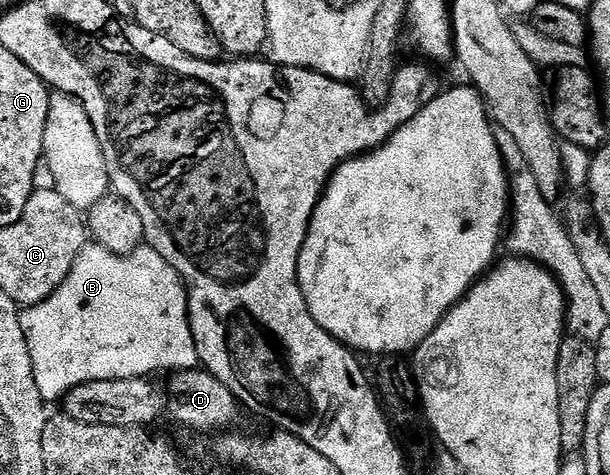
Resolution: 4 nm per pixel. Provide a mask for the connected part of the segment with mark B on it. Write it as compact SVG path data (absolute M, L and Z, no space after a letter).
M95 243L85 244L68 278L42 303L27 306L20 314L20 322L30 347L34 383L38 383L45 403L59 402L72 389L91 381L148 377L163 369L179 371L200 365L188 322L188 290L184 280L158 251L147 247L119 257Z

